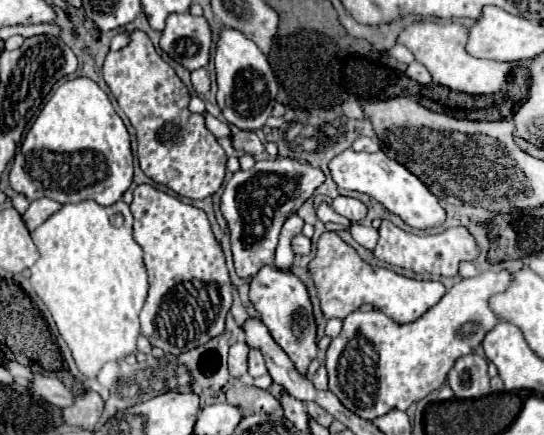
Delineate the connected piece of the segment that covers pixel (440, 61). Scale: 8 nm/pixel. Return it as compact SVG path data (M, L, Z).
M418 21L408 25L400 35L398 43L406 45L418 63L422 63L432 79L444 87L450 87L454 91L470 93L470 95L484 95L484 93L496 93L506 87L508 73L514 65L526 65L524 63L498 63L498 61L486 61L486 59L474 59L466 53L464 45L468 39L468 29L458 23L434 23L434 21Z

